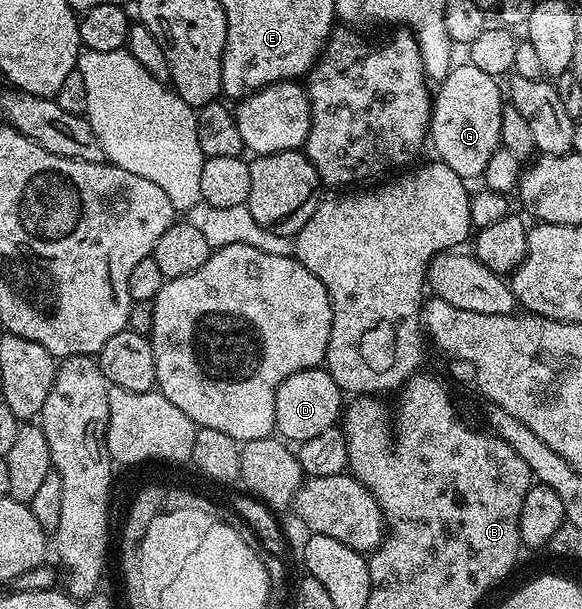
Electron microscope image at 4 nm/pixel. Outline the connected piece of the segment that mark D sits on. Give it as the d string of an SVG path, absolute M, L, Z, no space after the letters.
M324 366L308 367L299 373L291 373L279 385L275 393L275 431L282 440L293 445L311 441L311 437L319 437L319 433L327 433L327 429L338 426L343 415L343 392L335 385L335 377Z

